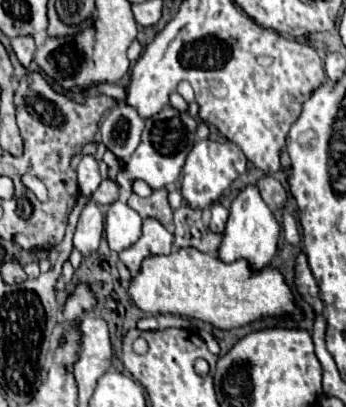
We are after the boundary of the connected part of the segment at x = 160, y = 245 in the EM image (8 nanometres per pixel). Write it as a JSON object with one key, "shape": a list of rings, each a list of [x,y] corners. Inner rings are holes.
{"shape":[[[145,218],[143,220],[143,234],[141,234],[141,238],[131,248],[123,250],[119,254],[119,258],[129,268],[129,272],[135,276],[141,270],[141,262],[147,256],[169,254],[171,246],[173,246],[173,234],[169,234],[159,220]]]}

